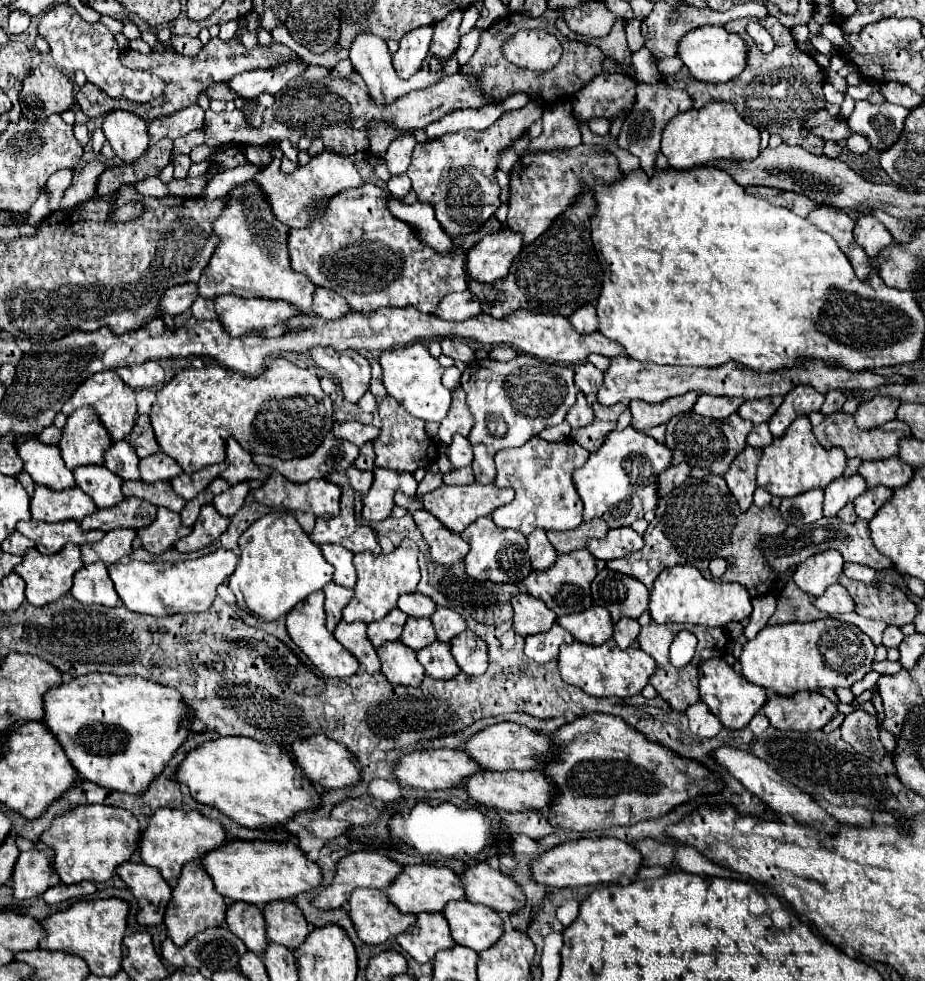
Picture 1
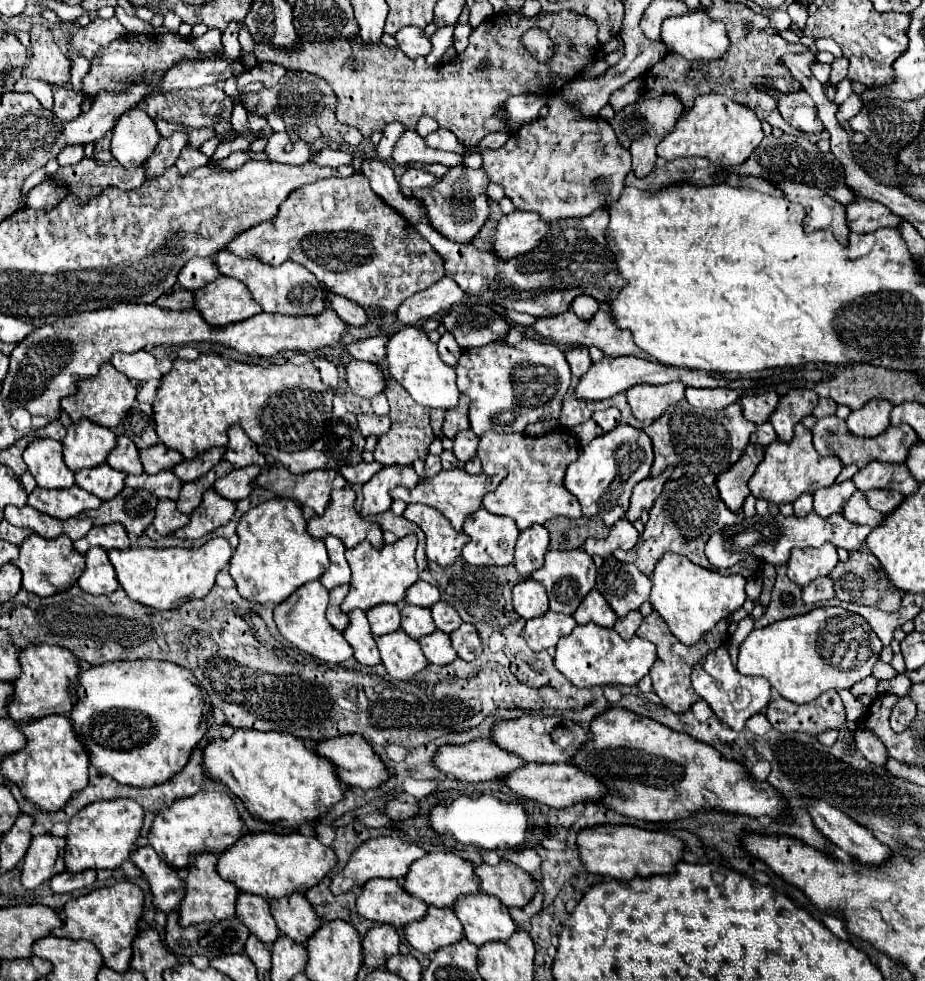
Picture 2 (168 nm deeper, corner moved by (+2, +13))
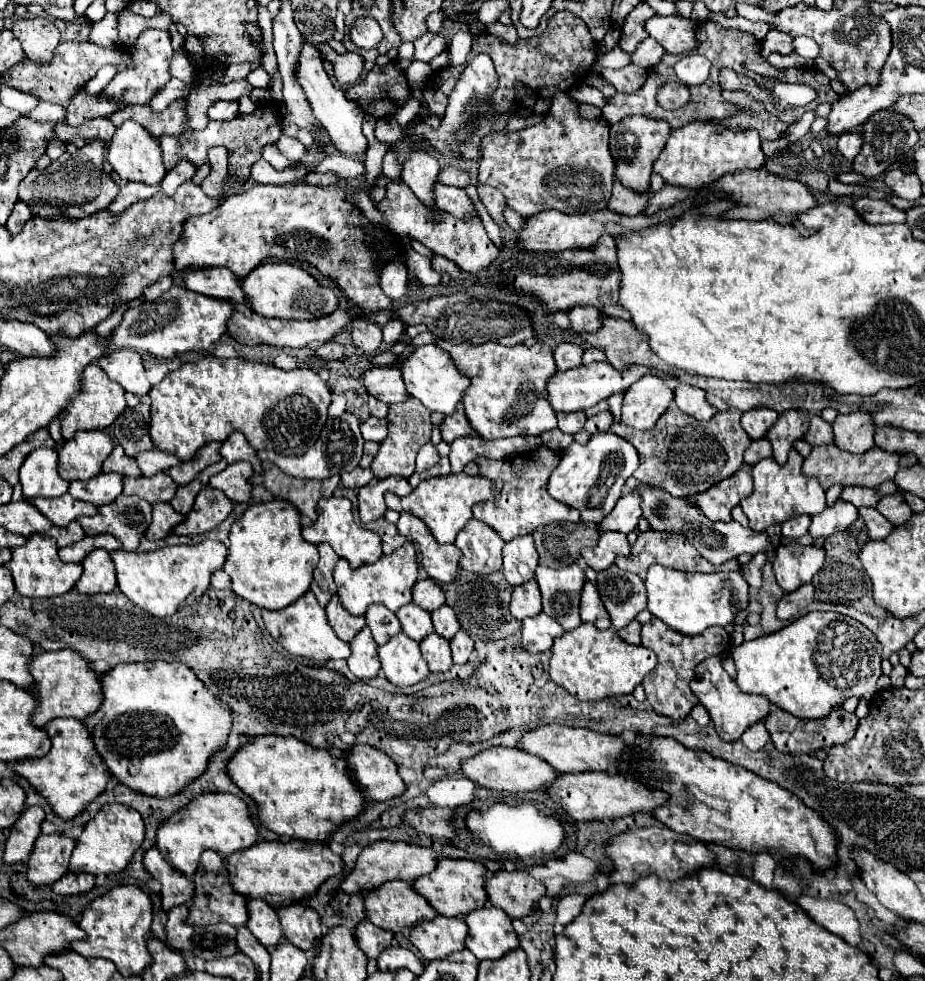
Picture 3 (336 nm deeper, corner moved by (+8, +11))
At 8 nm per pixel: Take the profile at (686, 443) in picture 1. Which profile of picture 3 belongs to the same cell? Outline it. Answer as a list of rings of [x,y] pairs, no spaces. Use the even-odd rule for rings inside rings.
[[[669,406],[653,430],[637,432],[619,422],[611,424],[611,432],[637,448],[641,464],[633,476],[639,482],[661,486],[671,496],[695,496],[717,482],[731,478],[741,468],[743,452],[751,444],[751,438],[739,424],[741,414],[741,410],[725,410],[717,412],[709,422],[701,422],[683,414],[677,406]]]

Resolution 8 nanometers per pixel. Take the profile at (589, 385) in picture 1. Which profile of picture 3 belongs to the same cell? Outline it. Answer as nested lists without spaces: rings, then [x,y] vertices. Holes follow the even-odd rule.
[[[559,344],[555,350],[553,350],[553,358],[555,358],[555,364],[557,364],[557,370],[571,370],[571,368],[577,368],[581,364],[581,356],[583,356],[583,348],[577,346],[577,344]]]

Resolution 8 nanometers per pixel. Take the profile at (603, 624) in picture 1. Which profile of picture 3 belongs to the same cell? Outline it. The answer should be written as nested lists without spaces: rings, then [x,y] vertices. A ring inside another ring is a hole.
[[[585,582],[581,594],[581,620],[595,624],[599,630],[607,630],[611,626],[609,614],[599,598],[599,592],[593,582]]]

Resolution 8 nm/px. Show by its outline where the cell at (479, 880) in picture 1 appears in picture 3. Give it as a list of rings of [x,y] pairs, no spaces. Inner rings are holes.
[[[499,870],[495,872],[491,878],[487,878],[485,884],[489,902],[501,910],[505,910],[511,918],[525,918],[529,914],[535,912],[535,908],[539,906],[539,900],[545,896],[545,884],[537,882],[531,874],[519,870],[519,872],[507,872],[507,870]]]

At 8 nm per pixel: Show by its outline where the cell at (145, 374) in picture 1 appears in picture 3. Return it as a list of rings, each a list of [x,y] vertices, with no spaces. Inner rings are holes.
[[[115,350],[111,354],[105,354],[103,358],[99,358],[97,362],[111,380],[119,382],[125,392],[143,396],[149,392],[151,384],[145,376],[145,368],[143,368],[143,360],[135,350]]]

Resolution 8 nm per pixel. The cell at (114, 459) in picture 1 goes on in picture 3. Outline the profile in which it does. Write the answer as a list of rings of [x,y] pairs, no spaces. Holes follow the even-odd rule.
[[[115,446],[111,456],[103,462],[103,472],[117,472],[123,476],[141,476],[141,470],[133,458],[129,458],[121,446]]]

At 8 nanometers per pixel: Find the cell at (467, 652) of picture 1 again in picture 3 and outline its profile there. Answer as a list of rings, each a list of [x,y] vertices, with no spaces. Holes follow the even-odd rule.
[[[459,630],[455,638],[451,640],[451,652],[453,652],[453,662],[455,664],[467,664],[471,654],[473,654],[473,640],[467,636],[465,630]]]

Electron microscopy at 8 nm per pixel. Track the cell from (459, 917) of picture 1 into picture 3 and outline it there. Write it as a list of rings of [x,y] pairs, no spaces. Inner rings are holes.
[[[487,904],[483,910],[467,914],[465,922],[469,926],[465,946],[479,960],[499,960],[519,946],[511,918],[501,908]]]

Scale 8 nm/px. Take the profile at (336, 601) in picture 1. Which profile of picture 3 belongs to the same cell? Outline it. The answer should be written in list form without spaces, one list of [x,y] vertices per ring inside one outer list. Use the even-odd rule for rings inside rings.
[[[337,594],[331,598],[331,602],[327,604],[325,610],[327,610],[331,628],[343,642],[351,642],[355,638],[355,634],[359,634],[359,630],[363,630],[367,626],[363,616],[351,616],[351,614],[347,614],[347,610],[343,610]]]

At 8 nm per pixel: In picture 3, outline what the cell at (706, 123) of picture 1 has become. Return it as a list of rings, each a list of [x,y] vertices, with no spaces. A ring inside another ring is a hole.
[[[691,122],[671,132],[653,172],[667,184],[681,188],[701,188],[733,170],[755,170],[765,164],[761,138],[755,130],[731,132],[711,122]]]

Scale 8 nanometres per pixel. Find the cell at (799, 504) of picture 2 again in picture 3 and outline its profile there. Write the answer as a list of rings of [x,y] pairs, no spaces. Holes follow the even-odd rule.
[[[793,516],[791,520],[783,522],[781,526],[781,536],[789,538],[789,540],[799,540],[803,534],[807,534],[811,524],[809,516]]]

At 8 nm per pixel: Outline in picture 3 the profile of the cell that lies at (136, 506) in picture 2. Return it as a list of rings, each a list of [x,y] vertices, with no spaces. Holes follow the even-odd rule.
[[[119,496],[115,502],[101,506],[95,516],[81,516],[77,522],[87,536],[111,534],[123,544],[123,550],[133,552],[151,524],[151,504],[137,496]]]

